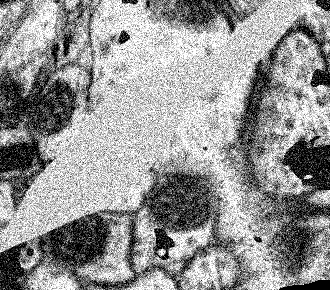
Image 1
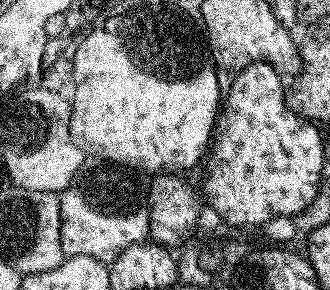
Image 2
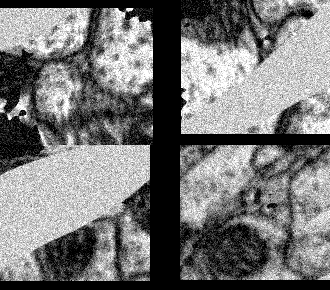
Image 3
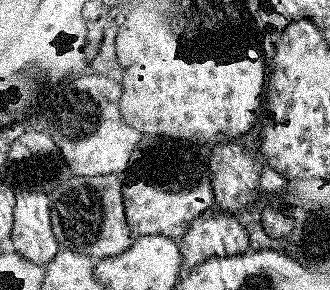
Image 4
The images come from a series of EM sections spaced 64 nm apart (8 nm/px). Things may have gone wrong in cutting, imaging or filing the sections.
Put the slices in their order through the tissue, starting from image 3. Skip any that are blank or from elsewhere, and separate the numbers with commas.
3, 1, 2, 4

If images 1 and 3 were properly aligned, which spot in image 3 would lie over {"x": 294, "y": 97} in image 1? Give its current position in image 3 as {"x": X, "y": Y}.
{"x": 320, "y": 118}

